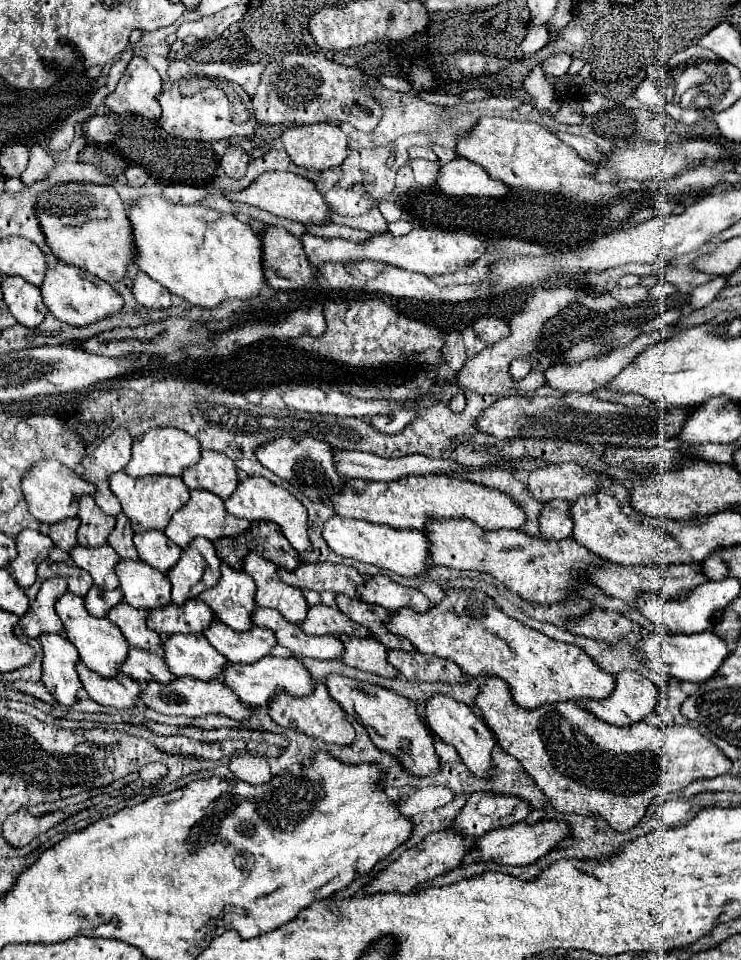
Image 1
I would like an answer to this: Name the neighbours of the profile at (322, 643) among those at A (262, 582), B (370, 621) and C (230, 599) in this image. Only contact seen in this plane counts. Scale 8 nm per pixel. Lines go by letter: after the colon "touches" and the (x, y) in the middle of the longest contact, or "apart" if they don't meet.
A: touches (279, 613)
B: apart
C: touches (250, 616)

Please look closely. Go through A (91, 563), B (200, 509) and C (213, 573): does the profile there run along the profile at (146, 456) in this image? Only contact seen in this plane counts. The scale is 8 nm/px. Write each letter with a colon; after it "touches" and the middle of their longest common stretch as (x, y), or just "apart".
A: apart
B: apart
C: apart

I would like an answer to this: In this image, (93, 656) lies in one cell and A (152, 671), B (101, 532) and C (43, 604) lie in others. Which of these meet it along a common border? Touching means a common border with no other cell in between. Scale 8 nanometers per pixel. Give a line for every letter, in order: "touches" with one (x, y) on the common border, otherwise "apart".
A: touches (122, 659)
B: apart
C: touches (57, 613)

